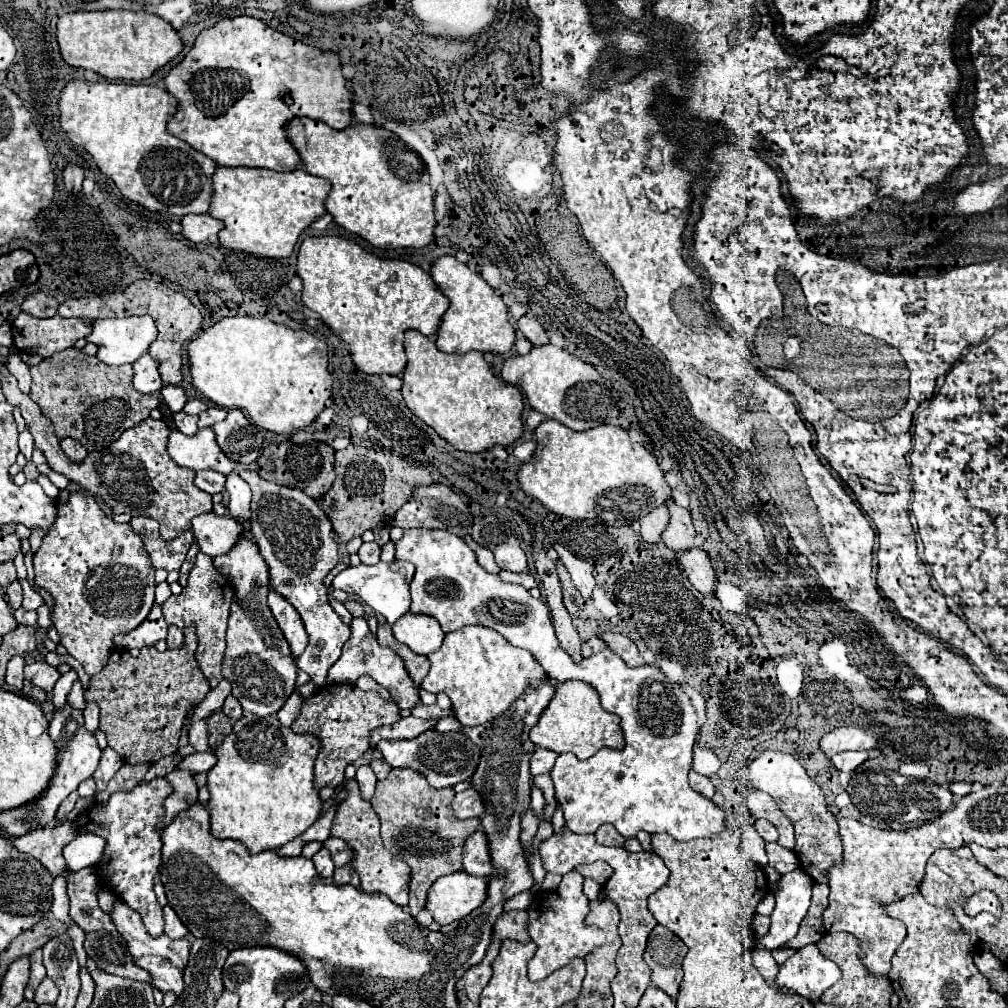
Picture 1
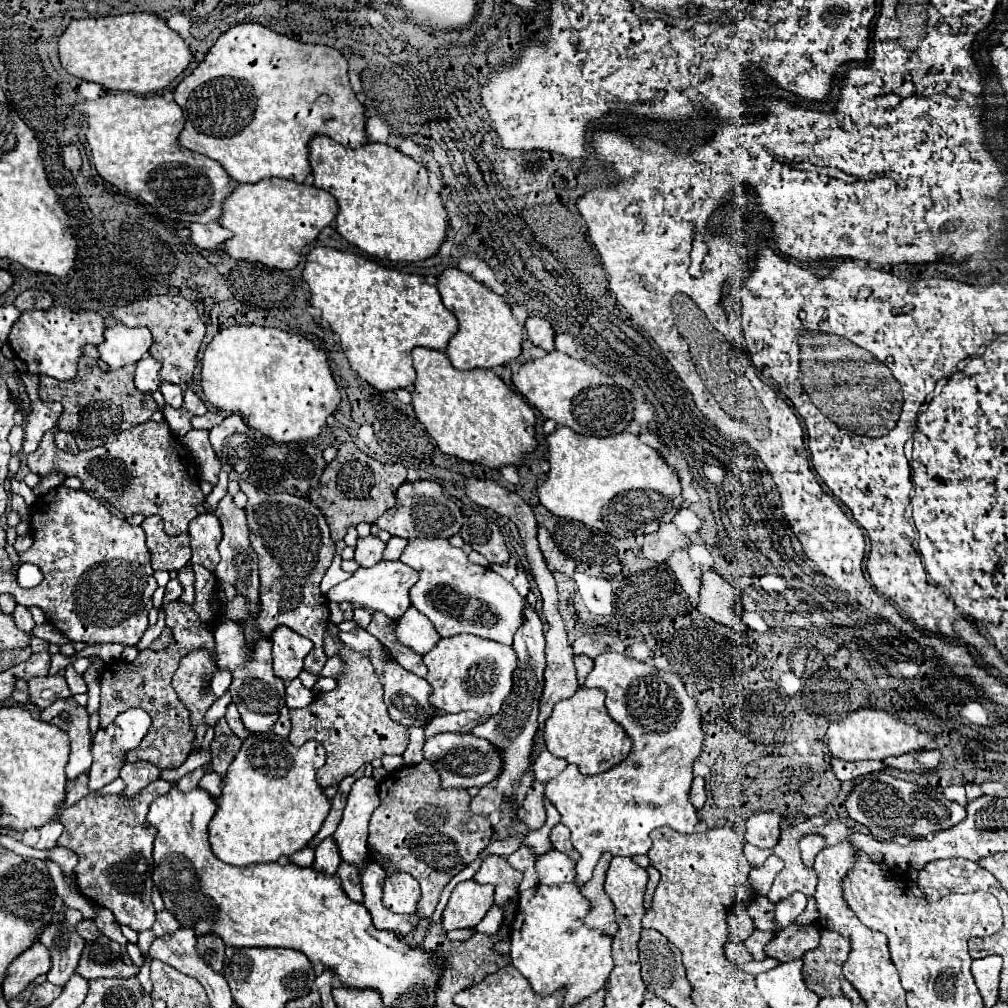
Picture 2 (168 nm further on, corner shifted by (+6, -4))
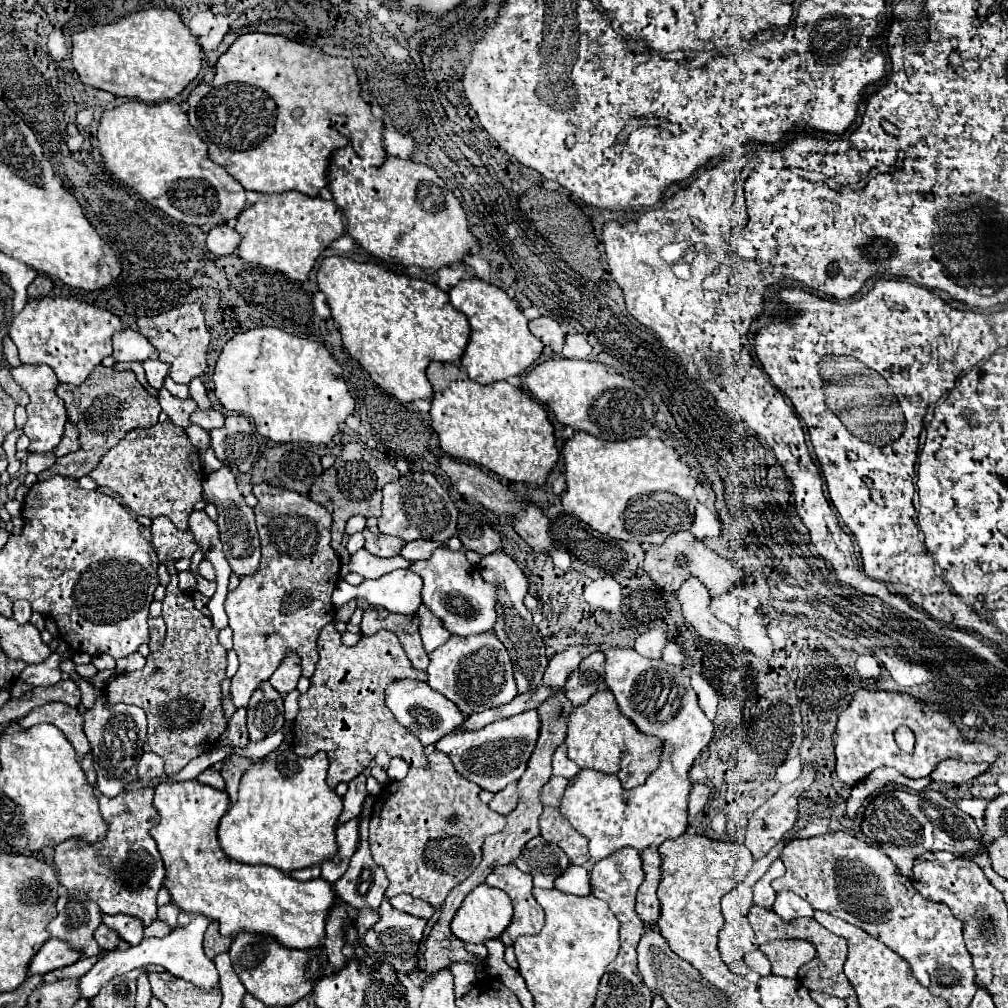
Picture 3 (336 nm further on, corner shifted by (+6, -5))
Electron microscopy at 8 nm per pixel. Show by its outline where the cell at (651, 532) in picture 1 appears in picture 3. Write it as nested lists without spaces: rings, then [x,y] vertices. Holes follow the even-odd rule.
[[[681,530],[671,534],[665,544],[661,546],[651,546],[645,554],[645,564],[643,564],[645,572],[651,576],[651,580],[667,594],[675,594],[679,590],[679,586],[689,578],[689,576],[697,576],[697,580],[701,584],[707,586],[711,598],[731,592],[733,588],[741,588],[745,582],[745,572],[741,568],[731,566],[729,560],[725,560],[723,556],[719,556],[717,552],[709,550],[701,540],[697,540],[691,532]]]

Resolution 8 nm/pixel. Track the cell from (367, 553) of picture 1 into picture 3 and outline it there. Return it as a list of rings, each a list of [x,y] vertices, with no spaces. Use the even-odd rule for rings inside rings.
[[[363,530],[363,536],[365,536],[365,550],[375,554],[375,556],[381,556],[381,558],[397,556],[401,546],[405,544],[405,540],[401,540],[401,538],[383,536],[383,534],[371,534],[369,530]]]

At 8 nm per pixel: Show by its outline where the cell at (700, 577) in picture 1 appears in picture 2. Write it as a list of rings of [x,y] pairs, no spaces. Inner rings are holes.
[[[715,569],[703,573],[703,585],[699,591],[699,611],[711,617],[717,623],[723,623],[737,633],[747,631],[745,621],[741,619],[741,599],[737,589],[731,587]]]

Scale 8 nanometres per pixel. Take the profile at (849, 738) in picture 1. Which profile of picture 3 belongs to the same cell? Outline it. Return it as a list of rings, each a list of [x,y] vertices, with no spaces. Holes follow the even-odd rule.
[[[859,688],[853,694],[853,700],[849,702],[847,710],[837,720],[835,754],[837,776],[851,788],[865,780],[879,766],[891,766],[899,770],[903,776],[917,780],[929,776],[937,768],[937,764],[947,758],[957,758],[963,762],[995,762],[999,758],[999,750],[995,750],[993,746],[961,738],[959,728],[953,724],[947,710],[939,704],[925,704],[901,692],[865,688]],[[899,726],[909,726],[917,736],[917,744],[911,754],[903,752],[895,744],[893,734]]]

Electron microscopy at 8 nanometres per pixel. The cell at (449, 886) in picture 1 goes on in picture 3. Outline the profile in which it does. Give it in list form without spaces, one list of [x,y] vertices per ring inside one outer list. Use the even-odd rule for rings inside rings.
[[[481,884],[475,890],[471,890],[467,894],[467,898],[463,900],[461,908],[457,910],[457,914],[451,922],[451,930],[463,942],[483,944],[491,938],[499,938],[503,934],[503,930],[509,926],[511,918],[513,918],[513,906],[511,906],[509,896],[499,888],[491,888],[487,884]]]

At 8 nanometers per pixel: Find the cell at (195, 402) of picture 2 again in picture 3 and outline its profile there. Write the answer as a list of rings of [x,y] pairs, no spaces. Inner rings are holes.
[[[193,378],[189,382],[189,394],[197,402],[199,408],[203,408],[203,410],[211,408],[211,402],[209,402],[209,396],[207,396],[207,388],[205,388],[205,384],[203,384],[201,378]]]

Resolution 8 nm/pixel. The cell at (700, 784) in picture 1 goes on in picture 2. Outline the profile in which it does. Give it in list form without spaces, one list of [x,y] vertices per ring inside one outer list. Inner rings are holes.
[[[695,777],[693,785],[691,785],[691,803],[695,805],[695,809],[701,809],[705,805],[705,781],[703,777]]]

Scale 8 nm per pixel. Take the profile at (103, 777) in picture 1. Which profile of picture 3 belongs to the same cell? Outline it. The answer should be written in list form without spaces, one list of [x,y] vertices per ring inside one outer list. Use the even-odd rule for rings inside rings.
[[[99,694],[97,702],[93,704],[93,708],[83,712],[83,728],[85,734],[91,742],[91,752],[93,752],[93,760],[95,760],[95,772],[97,772],[97,790],[105,796],[117,796],[121,794],[121,790],[131,784],[137,782],[137,762],[143,754],[143,744],[145,744],[145,734],[147,734],[147,718],[143,708],[137,706],[129,706],[129,704],[113,704],[113,708],[107,708],[107,698],[103,694]]]

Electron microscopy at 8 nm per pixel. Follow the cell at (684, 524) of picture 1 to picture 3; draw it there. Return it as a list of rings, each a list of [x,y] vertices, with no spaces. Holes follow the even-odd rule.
[[[687,578],[687,582],[679,588],[677,592],[677,598],[683,606],[683,616],[685,620],[697,630],[697,634],[705,640],[705,642],[711,642],[711,644],[725,644],[725,646],[731,646],[735,648],[739,654],[747,652],[737,636],[737,632],[721,622],[709,608],[709,592],[703,584],[697,582],[697,578]]]

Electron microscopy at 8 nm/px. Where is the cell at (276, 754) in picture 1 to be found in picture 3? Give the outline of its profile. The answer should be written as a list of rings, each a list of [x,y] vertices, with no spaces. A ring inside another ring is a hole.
[[[273,752],[265,762],[253,764],[241,778],[239,798],[219,824],[219,844],[223,852],[243,864],[267,864],[283,872],[307,868],[331,860],[337,854],[337,818],[343,810],[343,800],[327,786],[327,768],[329,760],[325,752],[317,752],[311,758],[301,758],[295,752]]]

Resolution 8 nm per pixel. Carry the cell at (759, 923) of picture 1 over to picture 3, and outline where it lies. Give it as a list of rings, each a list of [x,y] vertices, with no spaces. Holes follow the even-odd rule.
[[[755,950],[755,952],[749,952],[745,956],[745,964],[755,970],[759,976],[769,976],[771,970],[769,970],[769,960],[765,954],[761,954],[761,950]]]

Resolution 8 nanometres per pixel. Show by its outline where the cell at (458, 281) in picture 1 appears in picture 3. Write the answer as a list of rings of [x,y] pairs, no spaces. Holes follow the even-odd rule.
[[[471,278],[461,280],[457,286],[453,286],[449,290],[449,296],[451,304],[461,310],[471,324],[471,338],[461,358],[461,366],[467,370],[471,380],[481,384],[495,384],[523,374],[531,364],[539,360],[545,348],[543,342],[529,332],[525,314],[503,290],[479,278]]]

